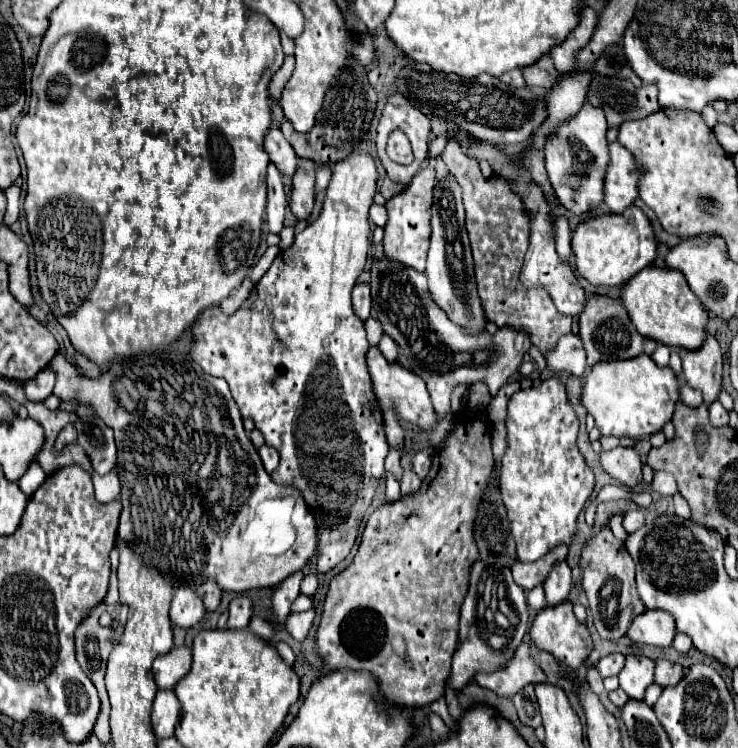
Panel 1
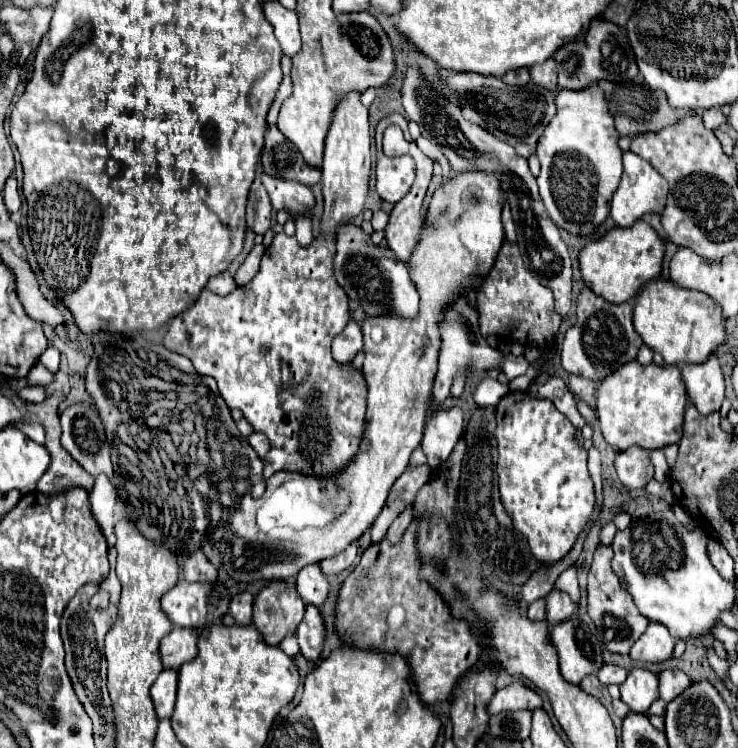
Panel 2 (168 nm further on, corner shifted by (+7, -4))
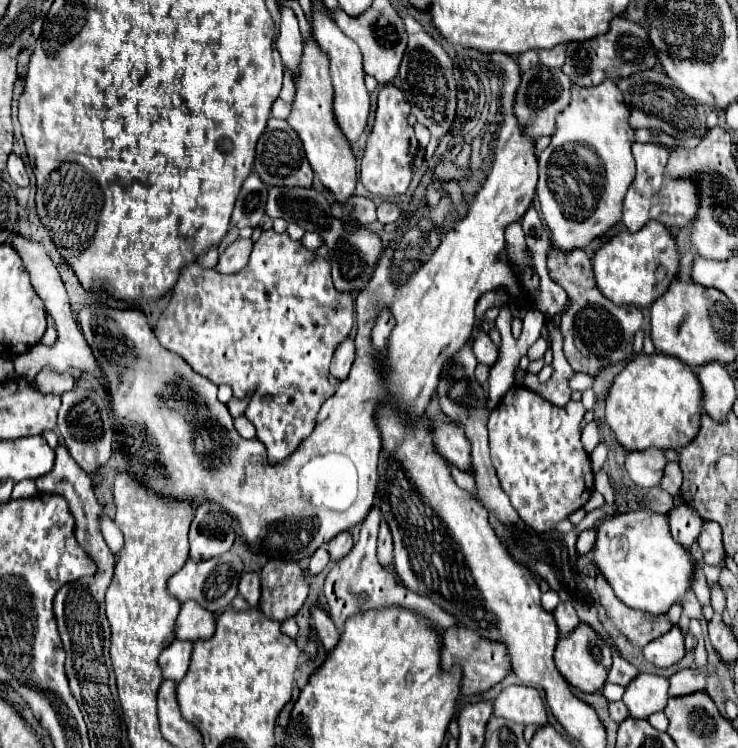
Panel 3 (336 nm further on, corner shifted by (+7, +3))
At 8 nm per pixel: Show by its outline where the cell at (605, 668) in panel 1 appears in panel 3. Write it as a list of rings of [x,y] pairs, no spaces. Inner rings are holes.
[[[614,654],[614,664],[612,664],[610,672],[608,672],[608,682],[620,684],[620,686],[628,686],[630,680],[636,674],[638,674],[638,670],[630,662],[626,662],[624,658],[620,658],[618,654]]]

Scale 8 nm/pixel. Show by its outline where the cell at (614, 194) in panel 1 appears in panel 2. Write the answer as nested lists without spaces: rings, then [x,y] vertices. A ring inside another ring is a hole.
[[[626,151],[624,153],[624,173],[622,173],[620,187],[616,195],[612,197],[610,217],[616,221],[618,227],[630,227],[638,219],[642,219],[646,213],[658,215],[662,213],[666,205],[666,191],[668,191],[668,181],[660,177],[658,171],[650,163],[646,163],[642,157],[638,157],[632,151]]]

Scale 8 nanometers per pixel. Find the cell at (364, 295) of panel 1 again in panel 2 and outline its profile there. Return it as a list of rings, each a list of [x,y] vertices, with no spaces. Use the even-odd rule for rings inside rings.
[[[350,319],[342,335],[336,335],[332,343],[332,357],[338,365],[348,365],[356,357],[356,353],[362,349],[362,335],[360,335],[360,325]]]

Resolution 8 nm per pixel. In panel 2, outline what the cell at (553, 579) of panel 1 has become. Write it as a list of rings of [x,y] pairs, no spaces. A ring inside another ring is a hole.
[[[554,589],[548,595],[546,603],[548,603],[548,617],[546,619],[548,619],[550,625],[562,623],[566,619],[572,619],[578,613],[578,605],[572,603],[570,595],[564,593],[564,591],[558,591],[558,589]]]

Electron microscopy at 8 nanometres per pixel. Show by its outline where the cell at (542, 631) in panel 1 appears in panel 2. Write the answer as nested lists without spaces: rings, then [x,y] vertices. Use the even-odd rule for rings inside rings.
[[[578,617],[552,629],[552,645],[558,651],[560,673],[568,683],[580,685],[586,675],[598,673],[604,663],[602,643]]]

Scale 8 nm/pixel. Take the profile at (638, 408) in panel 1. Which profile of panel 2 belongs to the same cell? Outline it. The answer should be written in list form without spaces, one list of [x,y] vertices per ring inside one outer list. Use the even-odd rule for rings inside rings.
[[[638,361],[626,363],[624,367],[616,369],[608,379],[602,381],[598,387],[598,419],[602,427],[602,435],[608,445],[612,445],[616,451],[624,451],[632,445],[638,445],[642,449],[662,449],[666,445],[674,445],[682,439],[682,427],[684,427],[684,411],[688,403],[688,393],[684,391],[684,381],[678,365],[640,365]]]

